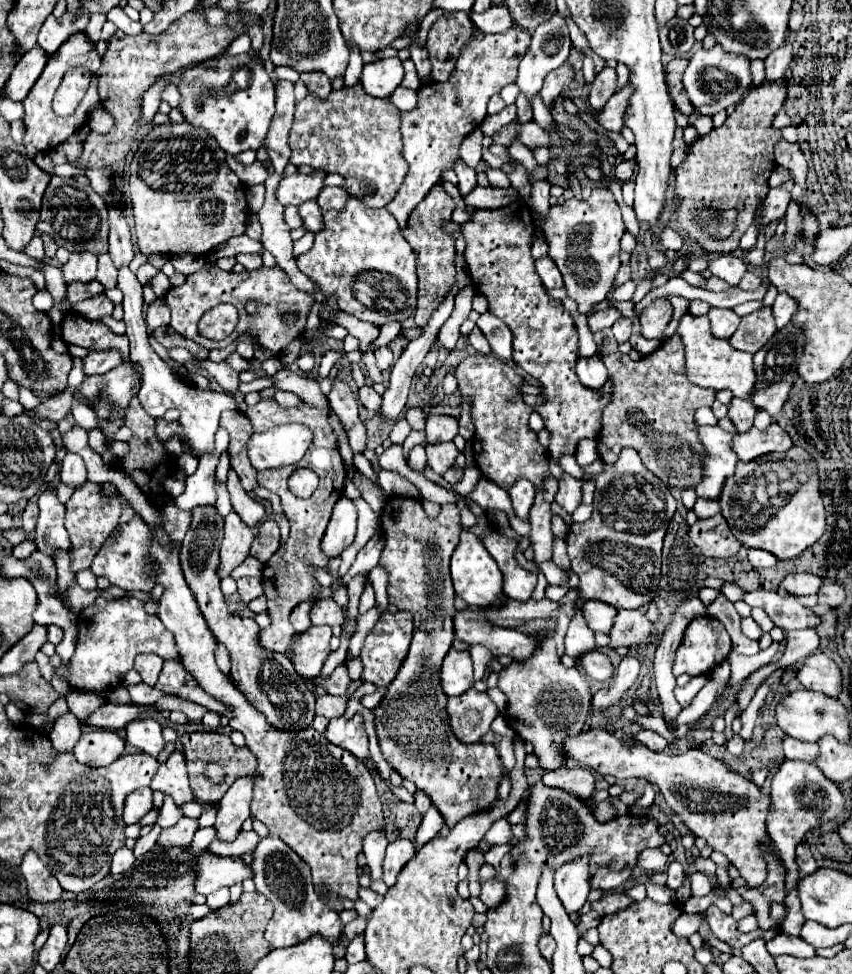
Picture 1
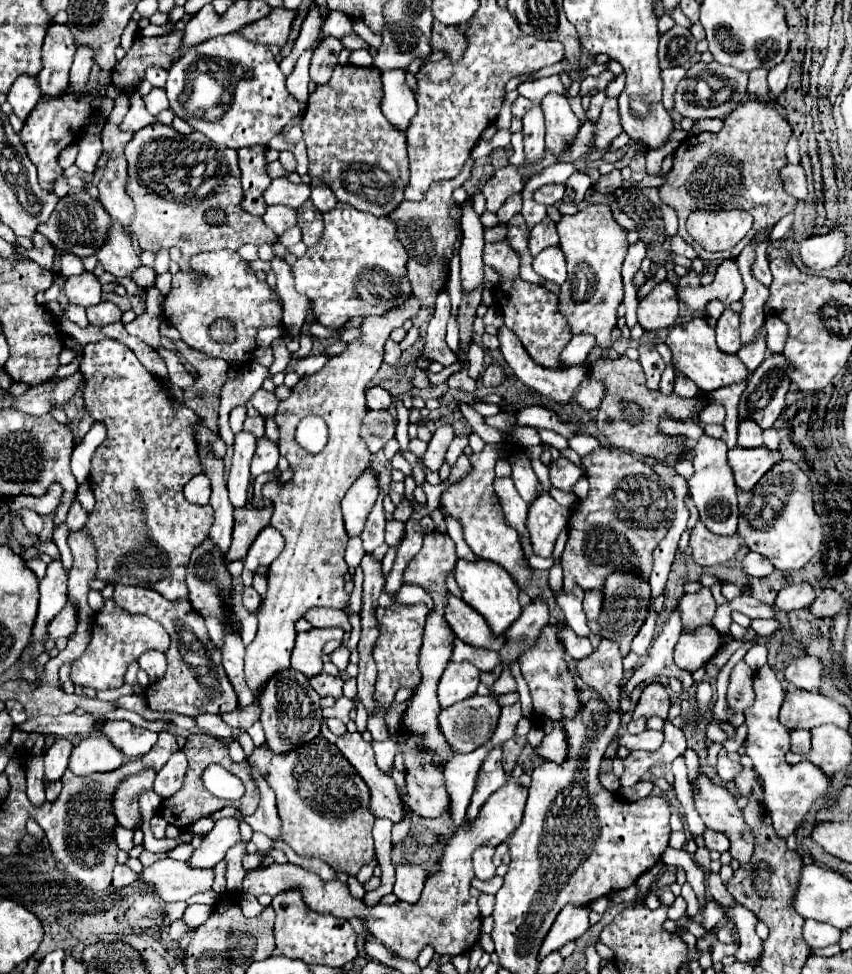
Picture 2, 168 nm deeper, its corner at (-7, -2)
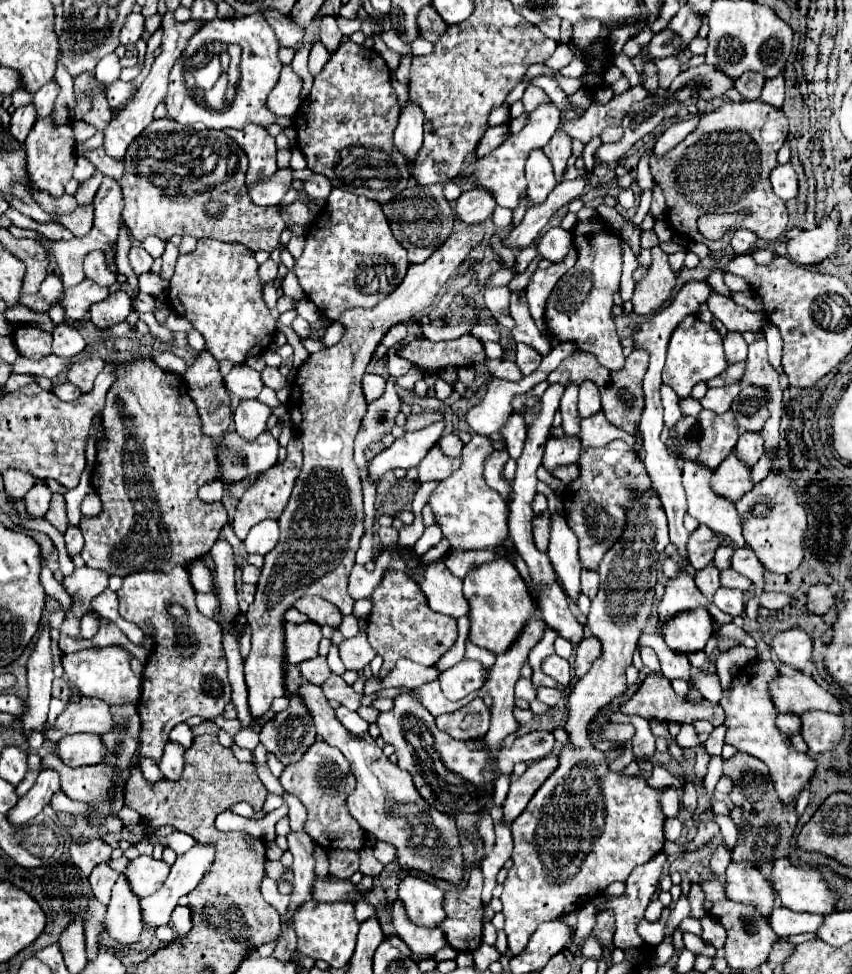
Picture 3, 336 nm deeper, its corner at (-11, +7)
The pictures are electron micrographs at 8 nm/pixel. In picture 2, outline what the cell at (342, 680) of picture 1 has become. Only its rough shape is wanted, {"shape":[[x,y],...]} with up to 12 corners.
{"shape":[[324,674],[308,678],[318,696],[340,698],[344,680]]}

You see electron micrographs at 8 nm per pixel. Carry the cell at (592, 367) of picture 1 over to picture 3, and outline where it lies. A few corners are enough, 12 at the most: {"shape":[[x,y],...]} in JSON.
{"shape":[[592,381],[580,383],[580,417],[600,411],[600,393]]}

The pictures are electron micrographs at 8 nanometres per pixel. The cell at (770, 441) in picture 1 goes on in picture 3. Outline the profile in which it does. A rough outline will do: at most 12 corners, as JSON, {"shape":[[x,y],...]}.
{"shape":[[732,451],[714,471],[714,493],[738,501],[752,485],[752,467]]}

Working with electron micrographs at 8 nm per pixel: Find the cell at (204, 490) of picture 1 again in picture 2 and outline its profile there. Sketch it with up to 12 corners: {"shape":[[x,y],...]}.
{"shape":[[236,406],[230,414],[232,432],[242,430],[246,406]]}

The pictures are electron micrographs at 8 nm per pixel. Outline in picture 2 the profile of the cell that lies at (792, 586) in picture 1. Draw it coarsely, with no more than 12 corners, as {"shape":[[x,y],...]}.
{"shape":[[792,584],[778,592],[774,608],[808,608],[816,598],[810,584]]}

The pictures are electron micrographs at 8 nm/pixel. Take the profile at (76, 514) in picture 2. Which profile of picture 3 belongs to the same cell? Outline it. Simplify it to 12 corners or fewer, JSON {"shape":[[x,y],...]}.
{"shape":[[68,525],[68,555],[76,555],[84,547],[82,533],[76,525]]}

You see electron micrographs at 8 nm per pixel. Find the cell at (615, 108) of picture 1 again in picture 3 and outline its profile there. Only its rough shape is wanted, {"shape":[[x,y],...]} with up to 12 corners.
{"shape":[[466,189],[456,201],[458,219],[488,219],[496,203],[488,189]]}

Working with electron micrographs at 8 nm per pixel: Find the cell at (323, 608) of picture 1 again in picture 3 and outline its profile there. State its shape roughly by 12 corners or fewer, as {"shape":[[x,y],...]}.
{"shape":[[302,597],[294,605],[318,625],[340,625],[342,613],[320,597]]}

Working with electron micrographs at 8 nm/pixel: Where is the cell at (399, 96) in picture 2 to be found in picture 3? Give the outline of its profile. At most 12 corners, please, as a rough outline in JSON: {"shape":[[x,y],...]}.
{"shape":[[408,99],[394,131],[396,147],[416,159],[424,111]]}

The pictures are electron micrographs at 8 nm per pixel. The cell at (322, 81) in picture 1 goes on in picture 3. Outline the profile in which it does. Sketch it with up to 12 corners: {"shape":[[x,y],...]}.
{"shape":[[324,17],[320,25],[322,45],[334,53],[342,43],[336,17]]}

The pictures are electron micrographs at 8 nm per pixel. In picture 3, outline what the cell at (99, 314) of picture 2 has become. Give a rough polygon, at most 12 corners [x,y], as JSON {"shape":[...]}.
{"shape":[[126,291],[90,307],[96,327],[112,327],[128,317],[132,299]]}

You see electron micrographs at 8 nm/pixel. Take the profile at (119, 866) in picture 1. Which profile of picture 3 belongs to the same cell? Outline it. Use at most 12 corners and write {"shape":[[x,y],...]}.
{"shape":[[118,877],[104,925],[120,945],[142,931],[140,897]]}

